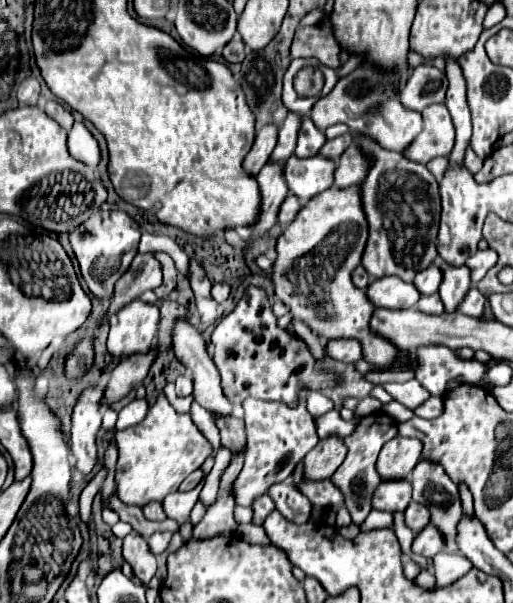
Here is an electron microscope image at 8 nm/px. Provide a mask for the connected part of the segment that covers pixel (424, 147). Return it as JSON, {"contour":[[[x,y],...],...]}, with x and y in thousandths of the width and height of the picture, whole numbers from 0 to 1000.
{"contour":[[[867,172],[832,176],[825,189],[825,219],[793,242],[786,259],[793,265],[832,272],[852,259],[875,259],[887,239],[887,212]]]}

